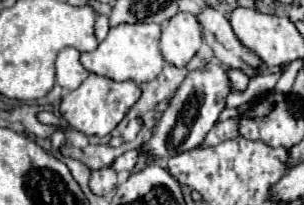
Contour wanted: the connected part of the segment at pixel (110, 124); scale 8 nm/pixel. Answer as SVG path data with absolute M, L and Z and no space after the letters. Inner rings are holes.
M89 73L89 77L75 91L67 93L61 99L59 113L61 113L61 117L75 131L79 131L83 135L99 135L99 137L105 137L105 135L109 135L117 127L117 123L125 117L125 113L139 99L139 95L141 95L141 91L139 91L139 87L133 81L117 83L113 79L107 79L107 77Z

